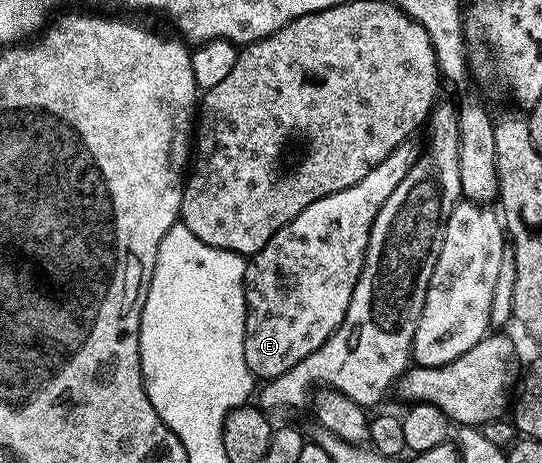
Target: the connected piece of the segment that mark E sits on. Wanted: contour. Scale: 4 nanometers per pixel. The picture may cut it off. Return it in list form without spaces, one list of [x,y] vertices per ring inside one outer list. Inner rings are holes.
[[[413,143],[395,147],[379,167],[367,171],[359,183],[347,187],[343,191],[335,191],[323,199],[315,199],[311,207],[299,211],[291,223],[287,223],[258,252],[248,258],[245,266],[245,342],[243,351],[247,359],[247,367],[254,378],[268,379],[278,377],[295,363],[303,363],[307,355],[319,351],[323,343],[343,323],[347,315],[347,307],[351,303],[351,295],[355,291],[355,283],[363,271],[367,243],[371,235],[371,227],[375,223],[375,215],[387,203],[391,191],[403,183],[403,175],[411,171],[419,149]]]

